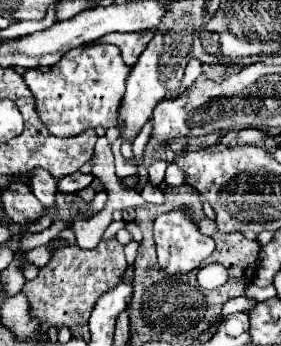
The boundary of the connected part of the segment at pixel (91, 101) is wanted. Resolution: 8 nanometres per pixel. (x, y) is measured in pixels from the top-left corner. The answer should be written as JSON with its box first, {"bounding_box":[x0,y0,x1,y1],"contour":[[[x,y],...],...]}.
{"bounding_box":[23,45,129,137],"contour":[[[97,45],[97,47],[77,47],[67,51],[57,65],[53,65],[49,71],[37,71],[37,69],[27,69],[23,79],[27,81],[29,89],[35,93],[37,99],[37,113],[45,127],[55,135],[55,137],[73,137],[75,133],[89,129],[89,127],[115,127],[117,125],[117,109],[119,109],[119,99],[125,93],[125,79],[127,79],[129,67],[121,59],[121,51],[115,45]]]}

